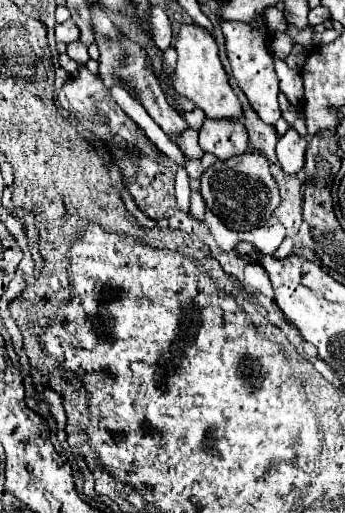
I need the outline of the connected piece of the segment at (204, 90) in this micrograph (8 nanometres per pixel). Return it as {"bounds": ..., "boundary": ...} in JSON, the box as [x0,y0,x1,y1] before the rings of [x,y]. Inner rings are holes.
{"bounds":[175,25,243,121],"boundary":[[[181,25],[181,31],[177,35],[177,67],[175,67],[175,79],[177,79],[177,93],[185,95],[197,109],[203,109],[205,117],[209,119],[227,119],[235,121],[243,117],[243,107],[233,93],[229,85],[229,77],[221,65],[221,59],[217,55],[217,43],[199,25]]]}

